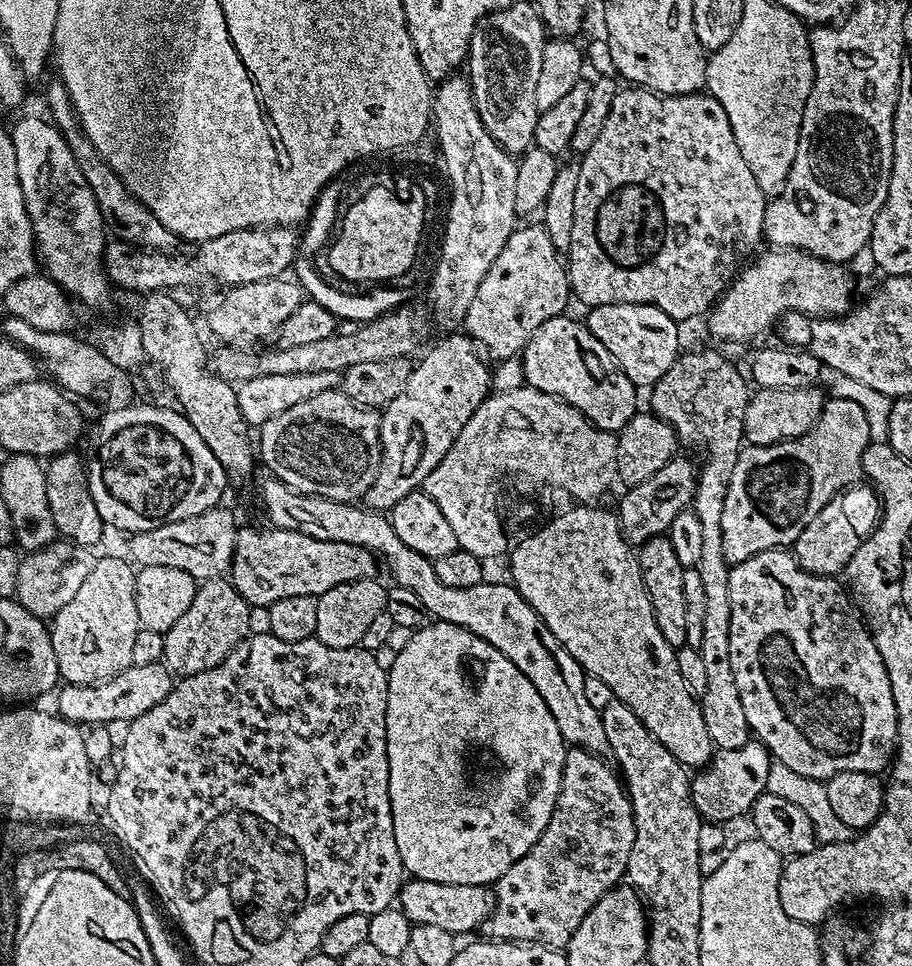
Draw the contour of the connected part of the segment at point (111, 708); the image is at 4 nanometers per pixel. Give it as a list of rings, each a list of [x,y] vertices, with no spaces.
[[[163,662],[158,664],[133,664],[114,678],[101,684],[64,684],[55,693],[55,711],[65,720],[81,726],[106,726],[110,722],[131,722],[146,710],[158,706],[166,694],[172,692],[174,673]]]

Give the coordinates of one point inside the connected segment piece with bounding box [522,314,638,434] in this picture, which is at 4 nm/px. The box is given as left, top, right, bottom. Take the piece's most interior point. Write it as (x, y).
(563, 359)

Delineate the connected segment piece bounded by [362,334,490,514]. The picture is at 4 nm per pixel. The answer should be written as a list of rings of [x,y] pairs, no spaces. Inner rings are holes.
[[[444,334],[420,361],[415,361],[402,394],[380,412],[380,465],[370,490],[362,500],[367,507],[381,514],[387,513],[395,504],[402,502],[406,494],[417,491],[423,485],[430,470],[446,458],[446,450],[450,450],[458,434],[462,434],[462,426],[470,422],[474,410],[478,410],[478,406],[482,406],[484,399],[490,395],[490,368],[484,365],[485,357],[478,351],[476,341],[467,334],[456,335],[460,334]]]

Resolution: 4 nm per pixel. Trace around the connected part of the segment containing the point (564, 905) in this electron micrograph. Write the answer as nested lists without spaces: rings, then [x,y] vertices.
[[[569,747],[564,754],[562,782],[554,814],[550,814],[546,830],[542,830],[532,849],[518,858],[518,862],[514,862],[514,866],[510,866],[510,870],[506,870],[502,878],[496,880],[496,901],[492,915],[484,923],[483,935],[489,940],[513,944],[544,944],[557,950],[567,949],[570,938],[574,938],[574,930],[582,926],[582,918],[586,918],[586,914],[594,910],[596,903],[611,888],[617,887],[625,879],[635,833],[632,803],[628,800],[628,793],[613,765],[585,748]]]

